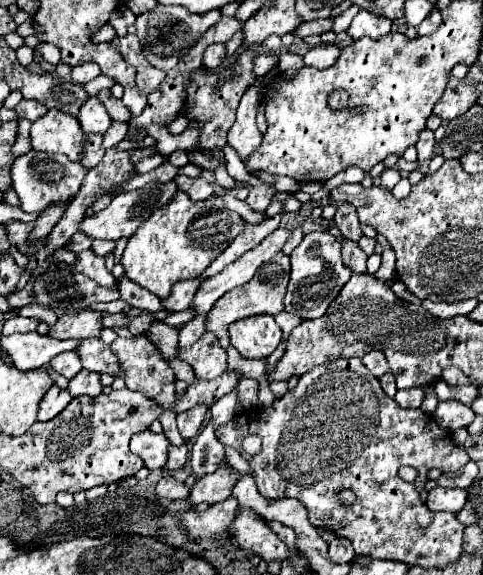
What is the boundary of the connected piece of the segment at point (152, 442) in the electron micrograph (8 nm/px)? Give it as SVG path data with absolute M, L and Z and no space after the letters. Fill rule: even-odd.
M142 431L136 433L130 439L130 451L140 455L144 465L154 471L154 469L162 469L166 465L168 459L168 439L164 437L164 433L152 433L152 431Z

